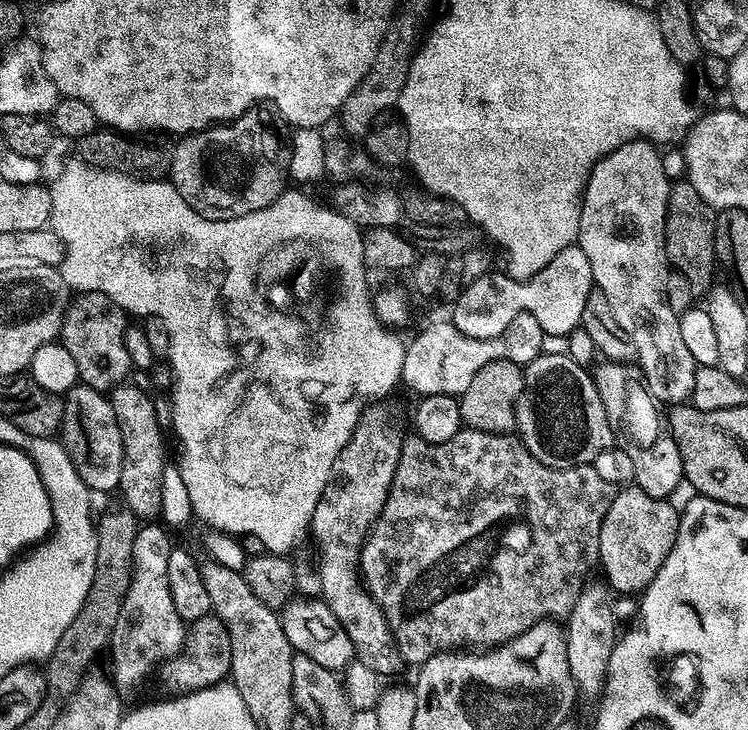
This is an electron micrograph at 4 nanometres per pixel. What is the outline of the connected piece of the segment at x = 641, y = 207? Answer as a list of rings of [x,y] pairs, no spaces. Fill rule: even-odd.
[[[631,140],[620,144],[618,150],[598,161],[588,176],[588,185],[584,187],[578,245],[590,260],[595,287],[606,294],[618,326],[634,342],[635,359],[648,381],[649,390],[665,405],[680,406],[691,397],[698,366],[682,342],[680,317],[667,302],[666,284],[670,265],[664,249],[664,219],[668,213],[670,179],[660,152],[661,149],[650,140]]]

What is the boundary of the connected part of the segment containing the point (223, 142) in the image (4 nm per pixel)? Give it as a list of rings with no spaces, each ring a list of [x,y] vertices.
[[[253,106],[235,120],[214,124],[200,132],[189,132],[175,141],[170,182],[202,218],[238,218],[262,210],[284,195],[284,183],[290,180],[290,148],[286,136],[276,129],[275,119],[277,117],[267,107]]]

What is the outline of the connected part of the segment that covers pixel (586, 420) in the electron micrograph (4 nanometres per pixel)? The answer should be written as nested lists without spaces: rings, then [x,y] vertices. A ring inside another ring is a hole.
[[[545,350],[523,365],[524,385],[518,394],[516,403],[516,426],[518,439],[524,443],[526,450],[551,468],[572,468],[575,464],[592,464],[602,454],[602,450],[613,447],[610,422],[606,418],[606,406],[598,394],[598,386],[593,373],[588,372],[572,356],[564,352]]]

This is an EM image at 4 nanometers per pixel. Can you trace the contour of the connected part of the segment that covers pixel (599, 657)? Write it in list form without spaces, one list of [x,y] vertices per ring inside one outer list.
[[[589,582],[584,585],[578,602],[566,618],[566,635],[568,638],[568,671],[581,693],[599,693],[604,687],[608,674],[610,654],[618,639],[618,621],[612,605],[614,593],[607,583]]]

